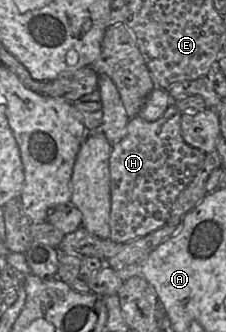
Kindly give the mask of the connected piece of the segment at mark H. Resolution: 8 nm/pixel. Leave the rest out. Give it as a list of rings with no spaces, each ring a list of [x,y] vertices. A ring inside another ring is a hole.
[[[173,103],[159,119],[152,122],[137,115],[129,119],[124,138],[112,146],[109,158],[111,197],[109,239],[111,241],[124,244],[145,237],[166,225],[176,198],[202,166],[206,154],[183,140],[181,118],[182,112]]]

